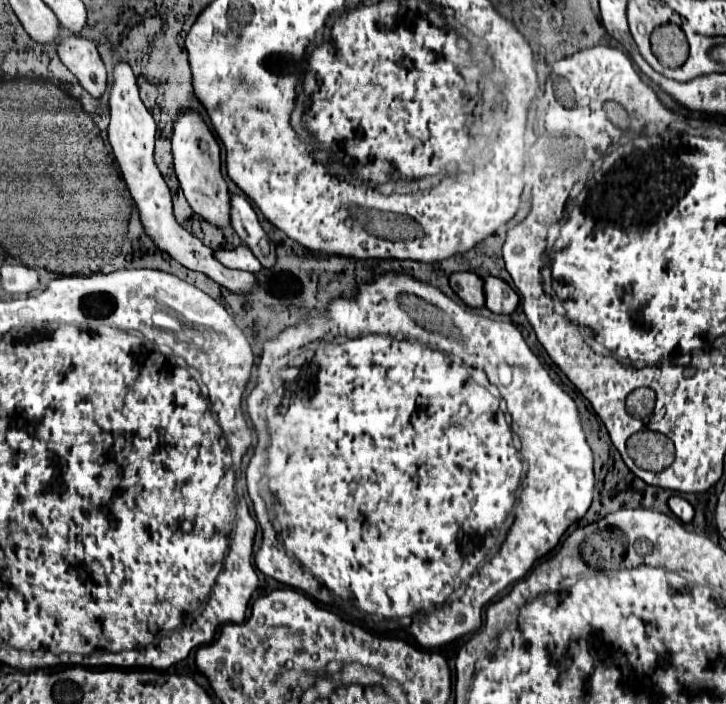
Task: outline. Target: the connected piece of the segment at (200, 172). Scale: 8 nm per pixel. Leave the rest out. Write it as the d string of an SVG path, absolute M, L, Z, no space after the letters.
M183 109L173 119L171 153L173 153L175 175L179 179L179 185L185 193L185 199L191 205L191 209L197 215L201 215L205 221L209 221L217 227L227 227L229 225L229 189L221 177L219 143L197 111Z

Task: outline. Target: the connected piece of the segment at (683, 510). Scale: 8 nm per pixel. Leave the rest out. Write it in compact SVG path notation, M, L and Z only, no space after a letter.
M673 495L669 499L669 509L675 513L677 519L681 519L683 523L689 523L693 519L693 507L679 495Z

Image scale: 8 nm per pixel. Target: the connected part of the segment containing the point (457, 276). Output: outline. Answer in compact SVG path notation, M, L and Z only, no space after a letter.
M457 271L449 277L451 289L469 305L469 307L483 307L483 279L473 271Z

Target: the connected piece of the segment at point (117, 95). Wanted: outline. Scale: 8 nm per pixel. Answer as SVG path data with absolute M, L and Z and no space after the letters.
M125 61L115 63L113 67L113 83L109 91L109 111L111 111L111 123L109 123L109 143L113 147L115 159L121 167L123 179L131 191L131 197L135 199L141 215L141 223L145 227L145 233L155 241L155 245L169 253L173 259L177 259L181 265L193 271L201 271L219 285L223 285L229 291L235 293L249 293L255 285L257 279L249 271L239 271L239 269L229 269L221 265L215 257L215 251L211 247L205 247L197 237L193 237L189 231L185 231L173 217L173 207L171 207L171 193L167 183L161 177L161 171L157 169L153 161L153 147L155 147L155 131L157 125L153 121L153 115L149 109L143 105L139 99L139 87L137 79L131 71L131 67Z

